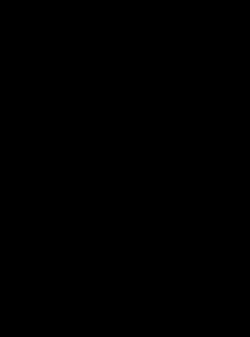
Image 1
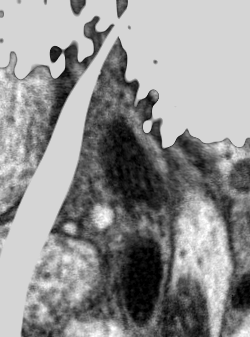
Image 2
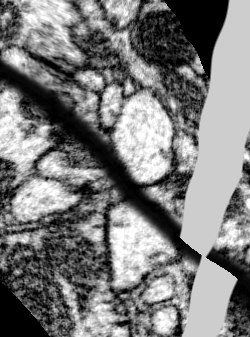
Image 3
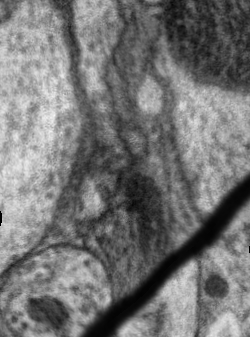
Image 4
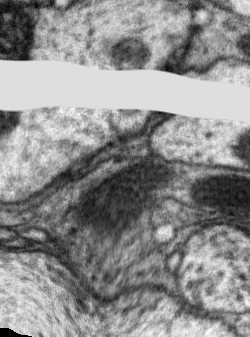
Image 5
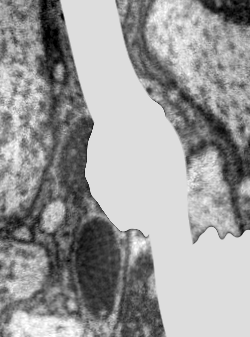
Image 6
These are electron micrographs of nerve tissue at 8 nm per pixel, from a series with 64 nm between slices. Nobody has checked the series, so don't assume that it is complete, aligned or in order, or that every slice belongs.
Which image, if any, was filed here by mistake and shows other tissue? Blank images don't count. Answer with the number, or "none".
3

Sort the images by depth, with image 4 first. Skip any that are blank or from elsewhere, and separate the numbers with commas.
4, 5, 2, 6

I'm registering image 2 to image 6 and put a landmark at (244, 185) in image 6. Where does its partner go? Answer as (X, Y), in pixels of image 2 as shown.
(235, 203)

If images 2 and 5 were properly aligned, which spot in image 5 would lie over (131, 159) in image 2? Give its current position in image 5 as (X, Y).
(112, 195)

